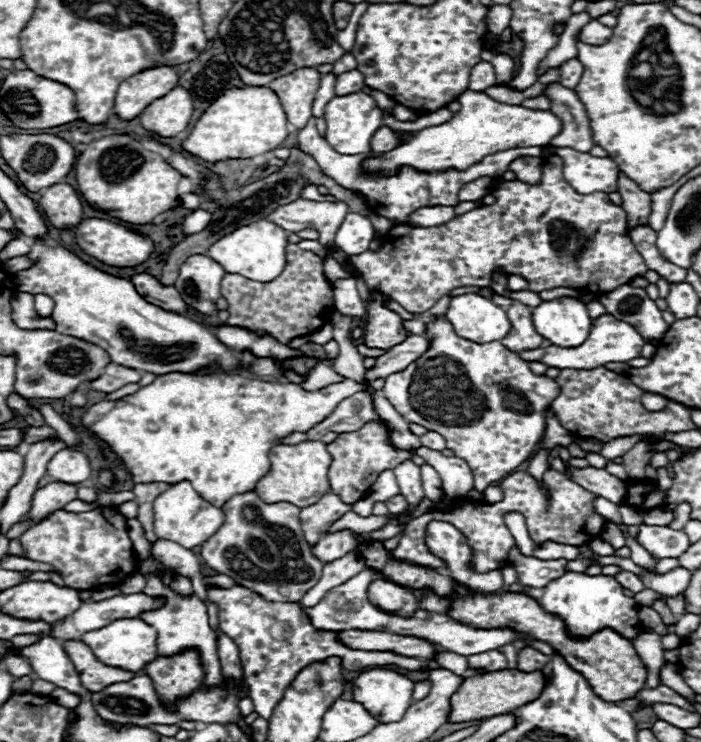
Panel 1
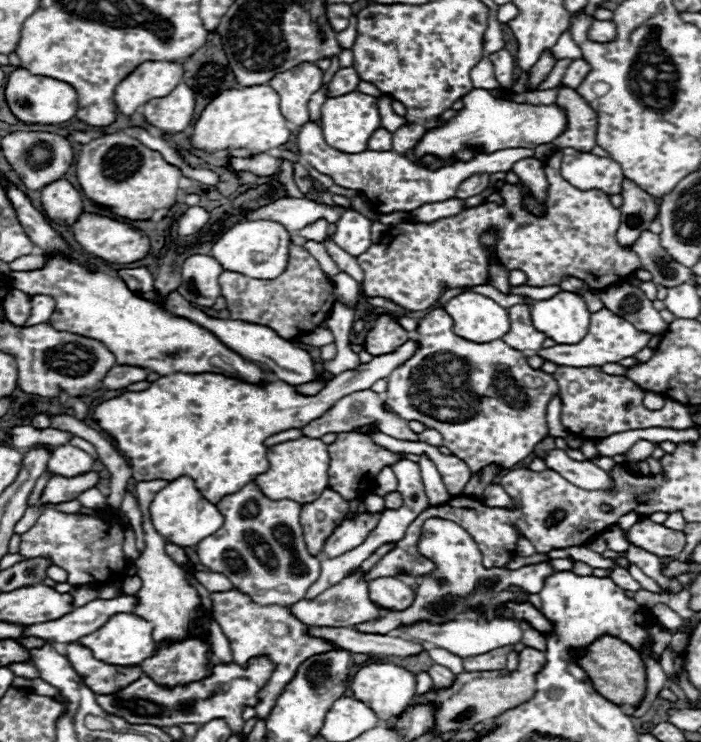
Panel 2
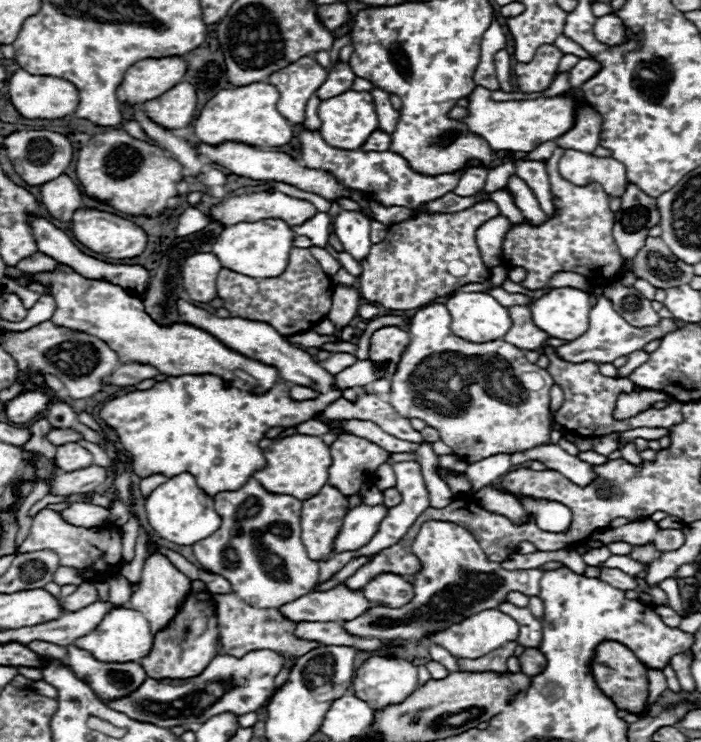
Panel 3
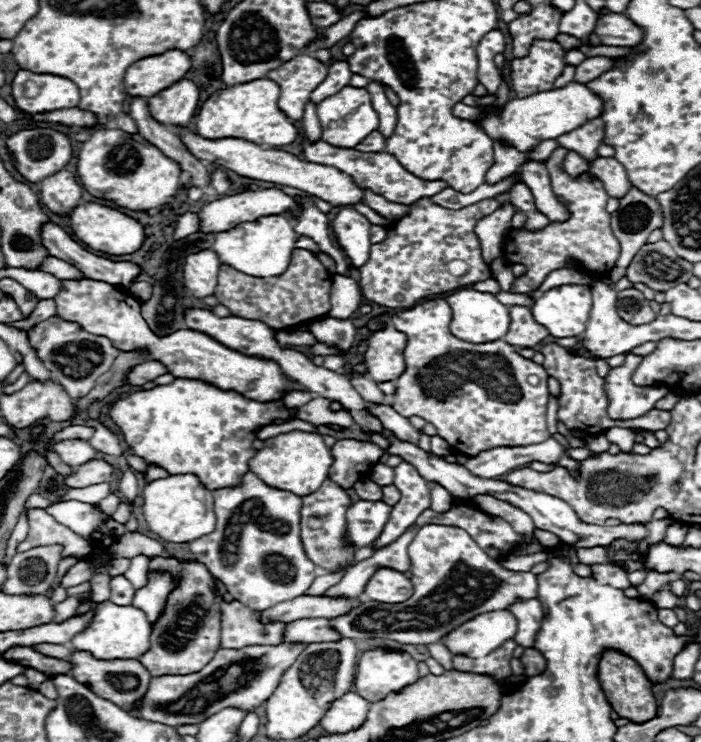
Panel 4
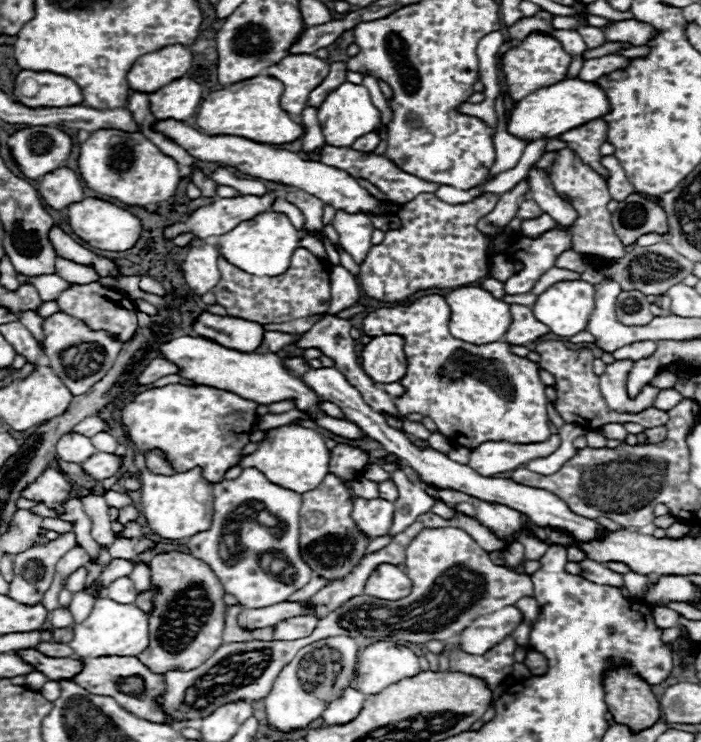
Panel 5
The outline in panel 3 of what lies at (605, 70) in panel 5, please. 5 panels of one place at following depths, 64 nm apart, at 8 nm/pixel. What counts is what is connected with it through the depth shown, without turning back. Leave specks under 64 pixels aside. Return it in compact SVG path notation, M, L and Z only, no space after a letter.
M582 58L574 68L570 68L570 78L568 78L570 88L580 88L580 84L586 82L592 76L592 72L598 72L598 66L600 66L598 62Z

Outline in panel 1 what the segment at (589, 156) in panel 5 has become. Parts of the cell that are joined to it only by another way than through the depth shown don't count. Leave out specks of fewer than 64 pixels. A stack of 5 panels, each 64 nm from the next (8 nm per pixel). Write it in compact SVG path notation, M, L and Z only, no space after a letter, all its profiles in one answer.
M548 84L542 94L550 100L550 112L562 120L562 134L558 134L550 146L590 152L594 146L590 118L576 92L562 84Z

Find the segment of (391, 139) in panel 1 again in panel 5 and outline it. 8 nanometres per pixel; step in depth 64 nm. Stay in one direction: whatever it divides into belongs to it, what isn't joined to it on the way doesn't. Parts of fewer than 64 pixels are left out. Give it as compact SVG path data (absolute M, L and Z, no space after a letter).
M370 132L370 136L362 136L362 140L356 140L356 144L352 144L350 148L358 150L358 152L374 152L380 142L382 142L382 138L376 132Z

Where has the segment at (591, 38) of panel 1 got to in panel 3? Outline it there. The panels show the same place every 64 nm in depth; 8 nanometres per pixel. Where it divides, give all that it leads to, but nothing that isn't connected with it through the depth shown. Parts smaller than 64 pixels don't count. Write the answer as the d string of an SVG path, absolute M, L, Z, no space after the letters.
M614 14L610 16L602 16L594 22L594 38L598 42L604 42L604 44L622 44L624 42L624 26L622 26L622 20Z

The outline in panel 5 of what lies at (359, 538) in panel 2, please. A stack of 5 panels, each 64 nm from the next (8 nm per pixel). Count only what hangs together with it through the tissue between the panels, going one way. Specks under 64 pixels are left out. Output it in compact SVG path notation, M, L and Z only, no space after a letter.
M354 498L352 520L354 520L356 528L362 534L366 534L370 540L384 536L388 532L392 516L394 516L394 504L390 504L388 500Z

